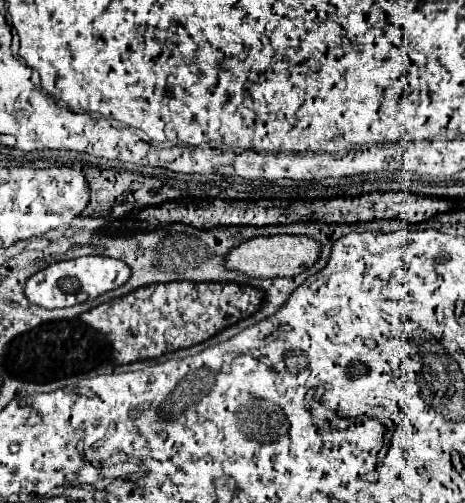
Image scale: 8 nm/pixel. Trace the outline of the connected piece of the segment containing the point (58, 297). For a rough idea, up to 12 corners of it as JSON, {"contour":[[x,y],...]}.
{"contour":[[101,255],[57,261],[25,283],[29,303],[71,307],[117,289],[129,267]]}

